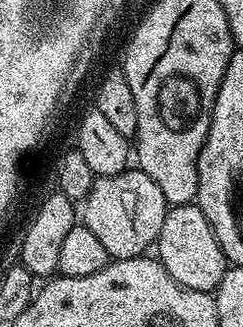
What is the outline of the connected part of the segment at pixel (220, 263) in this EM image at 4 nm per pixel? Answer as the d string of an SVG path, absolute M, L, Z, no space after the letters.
M196 203L175 204L166 211L163 218L163 230L159 230L159 238L155 245L156 259L179 282L179 286L212 293L223 278L227 261L215 234L211 230L211 222L203 214Z

